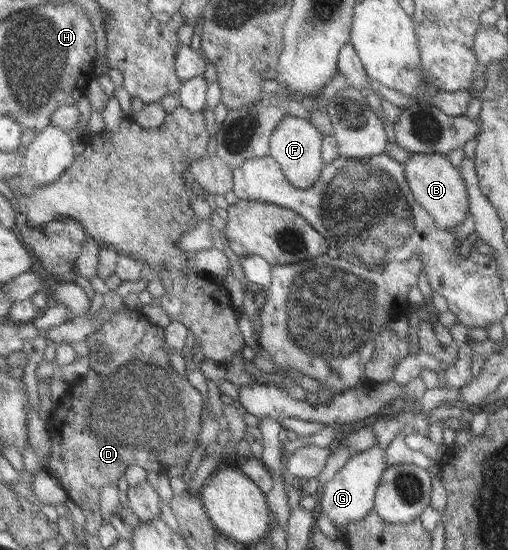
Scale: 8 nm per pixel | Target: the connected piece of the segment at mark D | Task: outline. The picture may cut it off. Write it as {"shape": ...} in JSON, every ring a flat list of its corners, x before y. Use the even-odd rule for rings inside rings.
{"shape":[[130,306,127,309,119,309,117,313,113,313,113,315,109,317,109,321,105,321,105,323,101,324,97,333,91,333,87,338,89,338,90,345,90,370,78,383,68,384,65,394,61,398,63,401,63,403,59,405,61,409,59,409,59,411,55,413,55,417,53,417,53,421,57,421,61,427,59,427,59,425,53,425,53,435,55,435,55,437,51,439,52,452,47,458,47,470,58,477,59,482,63,485,63,488,66,489,69,498,82,509,83,513,85,512,87,527,91,525,91,529,98,534,101,526,107,523,103,520,101,509,99,509,103,487,110,484,117,485,124,477,124,473,127,471,129,465,140,466,146,472,161,474,161,467,182,467,191,459,193,445,195,445,195,437,197,437,197,433,200,433,199,411,201,411,201,395,191,387,191,383,189,383,187,378,183,378,171,366,171,359,169,358,169,354,167,354,167,348,165,348,165,328,151,323,138,307,133,308],[99,347,107,347,107,349,111,351,111,355,113,356,111,356,109,362,101,362,101,360,99,360,99,352,97,352,99,351]]}

